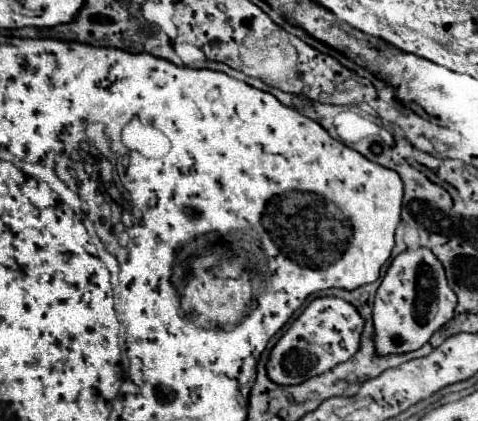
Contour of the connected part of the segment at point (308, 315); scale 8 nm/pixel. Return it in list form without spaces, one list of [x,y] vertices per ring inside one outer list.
[[[339,297],[313,299],[273,347],[267,361],[269,379],[279,385],[297,385],[351,359],[359,349],[363,325],[363,317],[351,303]]]

